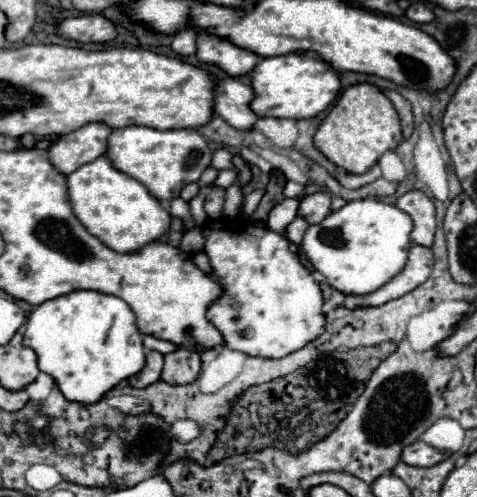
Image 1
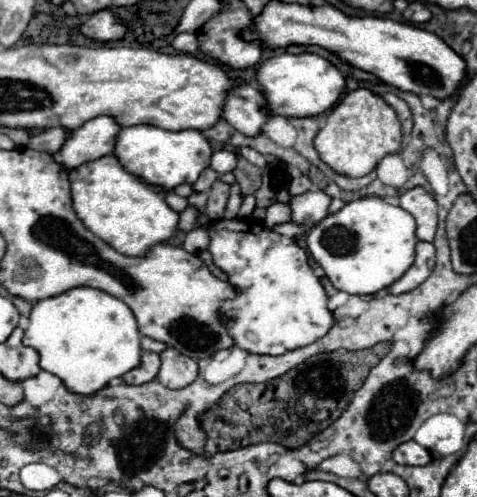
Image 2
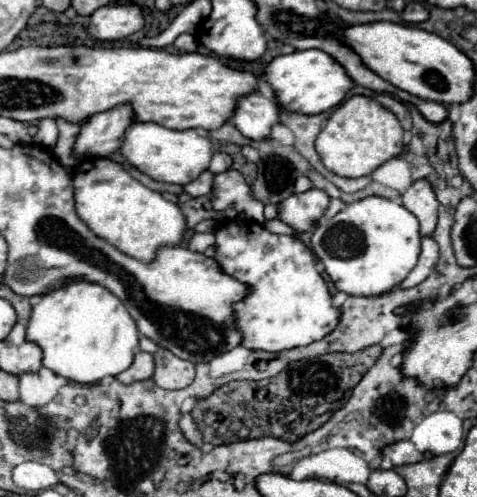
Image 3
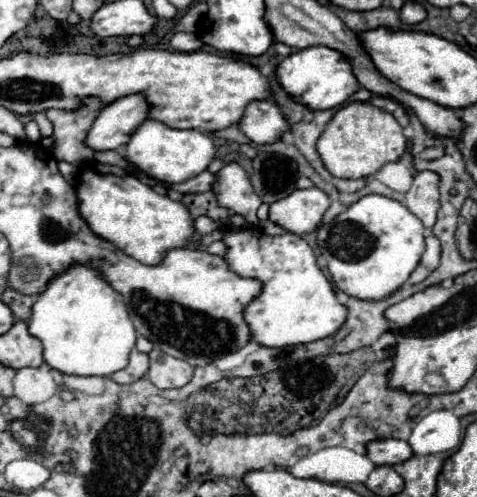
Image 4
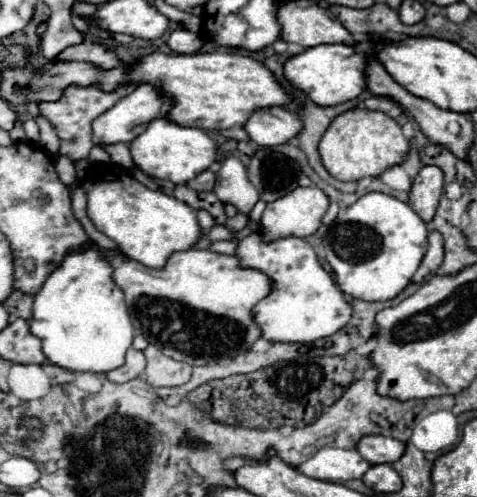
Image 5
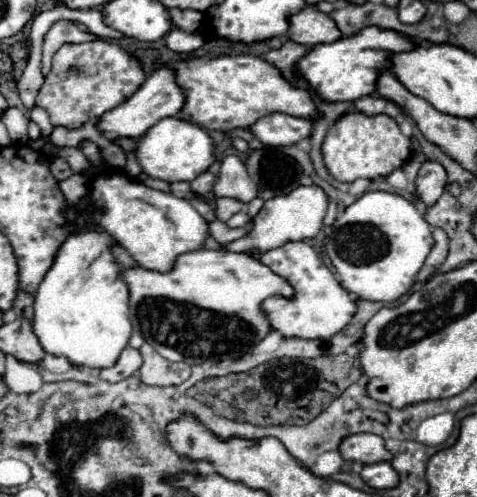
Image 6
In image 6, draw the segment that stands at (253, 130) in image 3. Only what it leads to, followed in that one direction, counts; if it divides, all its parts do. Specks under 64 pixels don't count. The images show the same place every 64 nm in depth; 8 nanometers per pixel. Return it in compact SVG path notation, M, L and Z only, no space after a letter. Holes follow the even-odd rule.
M276 112L276 114L260 118L250 130L262 144L294 146L296 142L312 136L312 122Z

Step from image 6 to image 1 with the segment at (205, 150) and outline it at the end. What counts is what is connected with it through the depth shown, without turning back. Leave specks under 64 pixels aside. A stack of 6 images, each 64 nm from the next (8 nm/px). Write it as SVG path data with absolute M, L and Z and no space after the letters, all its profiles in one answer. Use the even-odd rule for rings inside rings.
M128 126L118 128L108 138L106 156L112 160L114 168L142 182L152 196L158 200L170 200L180 196L180 190L196 182L200 174L210 166L212 150L208 142L196 130L154 130L148 126Z

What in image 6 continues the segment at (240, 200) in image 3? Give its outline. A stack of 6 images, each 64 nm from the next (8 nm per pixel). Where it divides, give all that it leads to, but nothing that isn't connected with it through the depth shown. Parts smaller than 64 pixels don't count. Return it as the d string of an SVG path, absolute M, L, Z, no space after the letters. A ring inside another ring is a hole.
M226 156L222 160L222 170L214 184L214 196L228 196L238 198L242 202L250 202L256 198L256 184L252 184L252 178L246 172L244 162L238 156Z

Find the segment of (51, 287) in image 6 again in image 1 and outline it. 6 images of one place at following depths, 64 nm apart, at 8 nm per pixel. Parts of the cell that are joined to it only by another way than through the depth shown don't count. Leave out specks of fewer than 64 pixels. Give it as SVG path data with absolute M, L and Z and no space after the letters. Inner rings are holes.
M74 290L54 300L42 302L28 316L24 344L36 352L38 368L56 380L58 388L68 400L82 402L82 404L94 404L120 380L126 380L128 376L140 372L146 364L146 352L142 346L144 336L138 332L134 322L136 318L124 300L110 296L110 294L94 292L94 290Z

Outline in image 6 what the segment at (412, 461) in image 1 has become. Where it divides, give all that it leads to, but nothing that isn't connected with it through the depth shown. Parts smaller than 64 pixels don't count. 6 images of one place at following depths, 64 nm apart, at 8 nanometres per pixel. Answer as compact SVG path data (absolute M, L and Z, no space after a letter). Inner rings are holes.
M352 434L340 442L340 456L346 462L374 464L382 460L390 460L390 452L384 448L384 438L376 434Z

